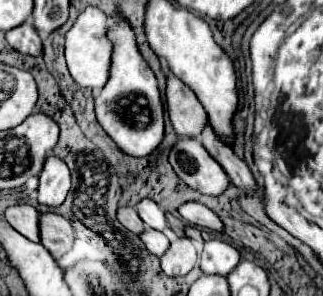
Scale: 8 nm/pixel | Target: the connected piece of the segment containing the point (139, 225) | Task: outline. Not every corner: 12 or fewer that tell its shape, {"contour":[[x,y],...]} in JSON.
{"contour":[[120,207],[118,221],[140,235],[144,223],[134,207]]}

